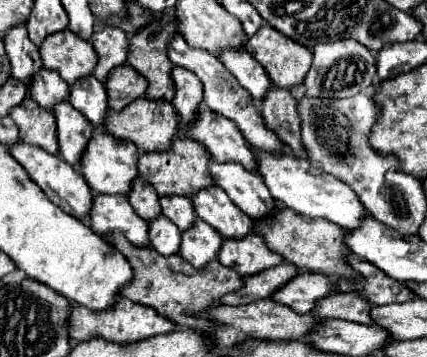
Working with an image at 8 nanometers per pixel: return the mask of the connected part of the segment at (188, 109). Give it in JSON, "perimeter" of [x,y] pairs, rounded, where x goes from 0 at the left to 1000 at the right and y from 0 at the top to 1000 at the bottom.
{"perimeter":[[[407,185],[403,190],[403,224],[412,235],[412,269],[403,280],[403,297],[412,303],[412,319],[422,319],[426,347],[445,347],[459,331],[459,308],[468,286],[478,280],[473,230],[436,190]]]}

